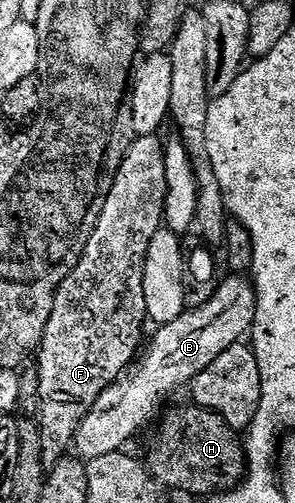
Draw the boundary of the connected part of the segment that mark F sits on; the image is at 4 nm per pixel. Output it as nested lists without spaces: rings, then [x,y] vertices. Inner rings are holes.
[[[159,134],[136,136],[129,147],[129,151],[122,157],[122,165],[114,177],[114,185],[106,197],[104,208],[98,217],[98,225],[94,229],[94,233],[90,237],[90,241],[78,261],[78,265],[69,273],[66,281],[60,283],[60,288],[56,290],[54,309],[50,313],[50,321],[46,325],[46,333],[42,337],[38,348],[38,356],[40,355],[40,364],[38,364],[40,373],[40,397],[38,400],[40,423],[38,422],[38,430],[40,433],[40,444],[42,445],[42,461],[46,465],[56,463],[69,454],[76,437],[76,430],[80,428],[80,422],[86,417],[86,413],[94,405],[94,401],[98,401],[98,397],[108,388],[109,383],[116,382],[116,380],[132,366],[134,360],[137,358],[138,352],[141,350],[142,340],[145,338],[144,323],[146,324],[146,320],[148,319],[146,293],[144,292],[146,253],[150,249],[150,241],[154,237],[154,233],[158,233],[162,229],[162,224],[164,223],[164,202],[166,201],[166,157],[164,156],[166,143],[163,138],[161,140],[160,138],[161,136]]]

